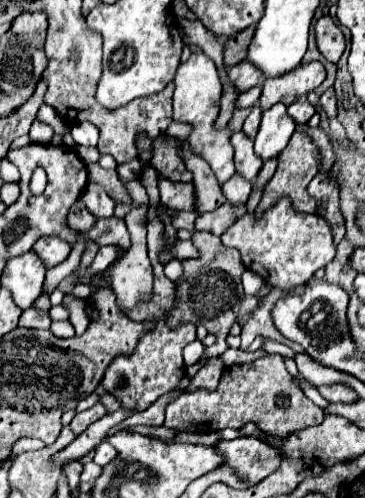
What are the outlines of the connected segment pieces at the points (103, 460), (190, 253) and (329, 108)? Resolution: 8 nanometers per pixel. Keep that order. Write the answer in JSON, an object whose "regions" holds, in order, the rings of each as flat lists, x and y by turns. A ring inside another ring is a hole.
{"regions":[[[102,441,98,447,96,447,96,455,94,455,94,463,98,465,108,465,110,461,114,461,116,455,114,455,114,447,108,443,108,441]],[[176,241,172,247,166,247,174,257,178,259,188,259,188,257,200,257,198,249,192,245,192,241]],[[332,87,320,97,320,105,328,113,328,117,336,117,336,93,334,93]]]}

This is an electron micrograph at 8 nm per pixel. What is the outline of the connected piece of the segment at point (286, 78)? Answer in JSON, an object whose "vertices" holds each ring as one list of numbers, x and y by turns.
{"vertices":[[312,61,302,63,280,77,266,79,260,97,260,107,266,111,276,103,290,105,292,101,306,97,312,89,316,89,324,81,324,77,326,77,324,65,320,61]]}

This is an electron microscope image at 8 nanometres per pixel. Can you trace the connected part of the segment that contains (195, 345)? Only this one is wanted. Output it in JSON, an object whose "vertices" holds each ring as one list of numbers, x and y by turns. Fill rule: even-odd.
{"vertices":[[198,339,192,341,192,343,188,343,188,345,184,347,184,353,182,353,182,357,184,357,184,365,190,367,190,365,198,363,198,359,202,357,202,351,204,351,204,345,202,345]]}

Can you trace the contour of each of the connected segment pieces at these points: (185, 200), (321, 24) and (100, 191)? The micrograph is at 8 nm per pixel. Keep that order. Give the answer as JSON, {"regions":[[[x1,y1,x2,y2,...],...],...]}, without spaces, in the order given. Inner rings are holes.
{"regions":[[[158,179,160,187,160,203,176,209,176,211,194,211,196,201,194,201,194,185,192,183,172,183,172,181,162,181]],[[320,17,316,23,316,41,318,41,318,49,320,53,330,61,330,63,338,63,338,59,344,53,344,35,340,31,340,27,332,21,332,17]],[[88,181,88,185,86,185,86,189,84,189,84,193,82,193,80,199,84,201,86,209,94,217,98,217,98,219,100,217,112,217,114,207,116,207,116,203,108,197,108,193,104,191,104,187,98,185,98,183,94,183,94,181]]]}

